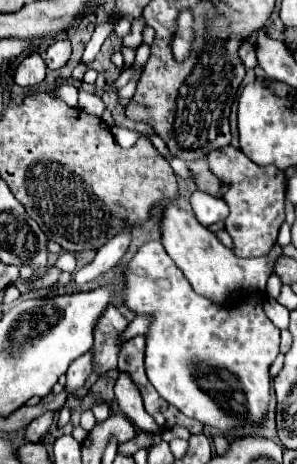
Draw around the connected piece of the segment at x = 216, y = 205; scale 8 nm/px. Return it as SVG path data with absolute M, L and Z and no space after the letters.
M195 191L191 195L191 207L193 207L197 221L205 227L209 227L217 221L225 221L229 215L229 207L223 199L213 197L209 193L203 193L203 191Z

